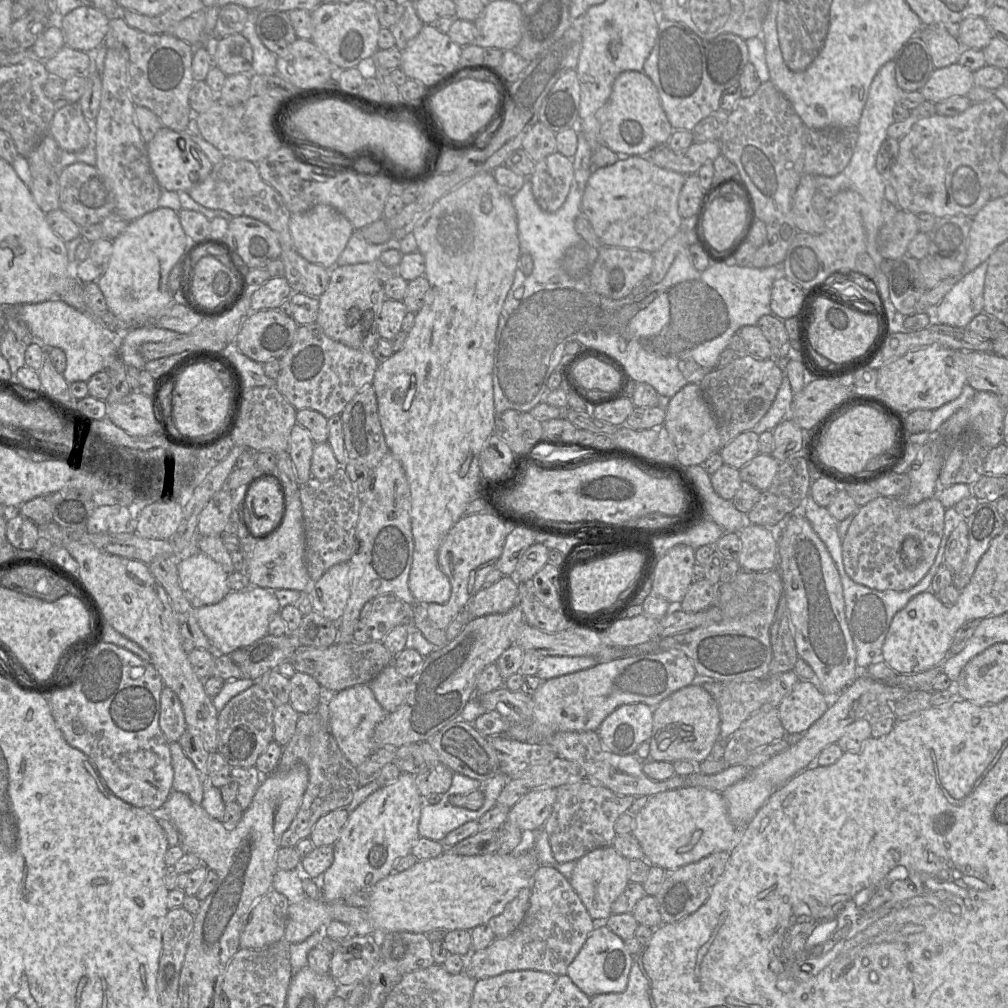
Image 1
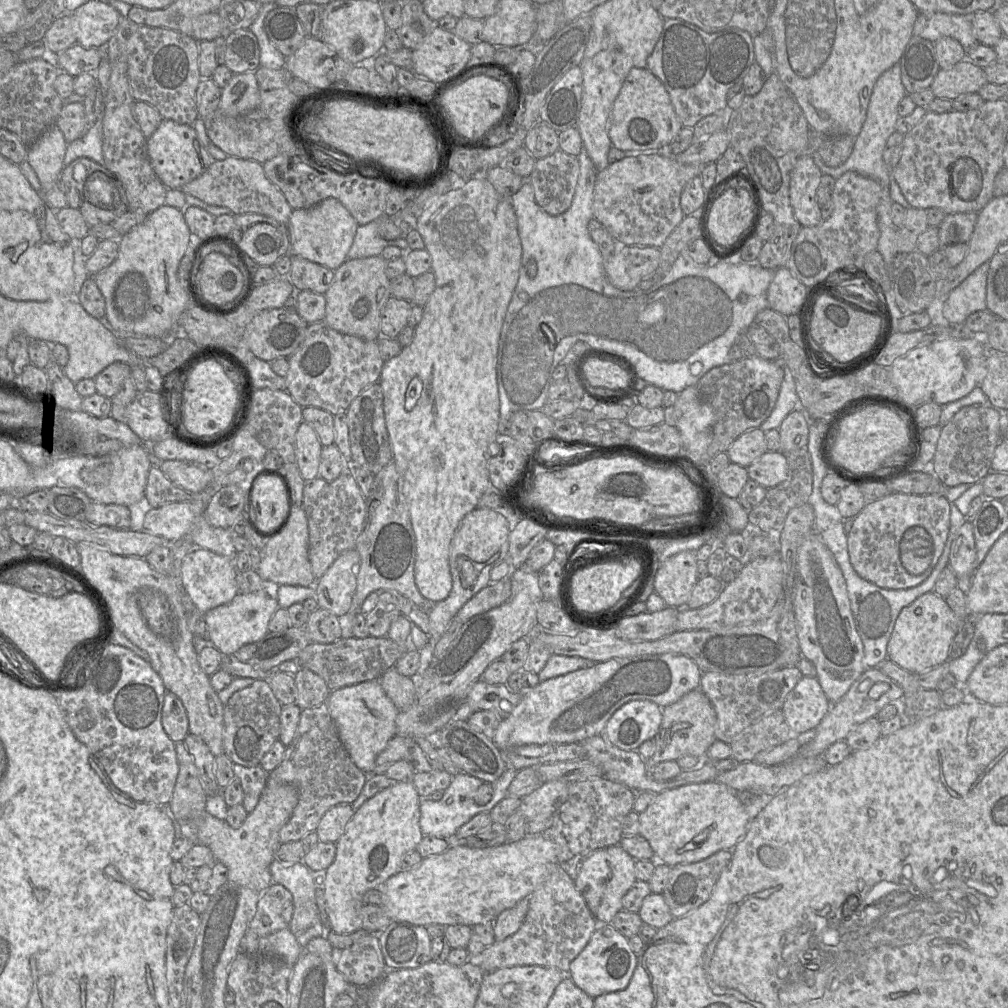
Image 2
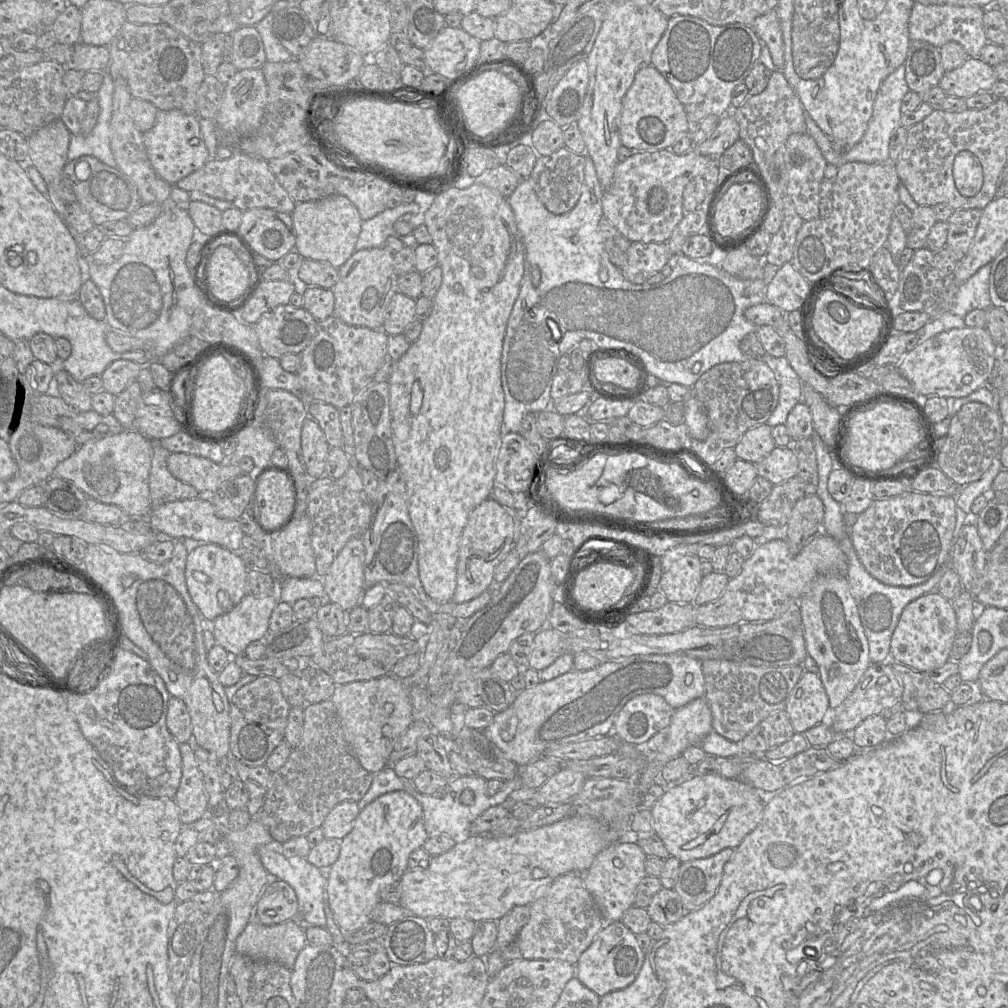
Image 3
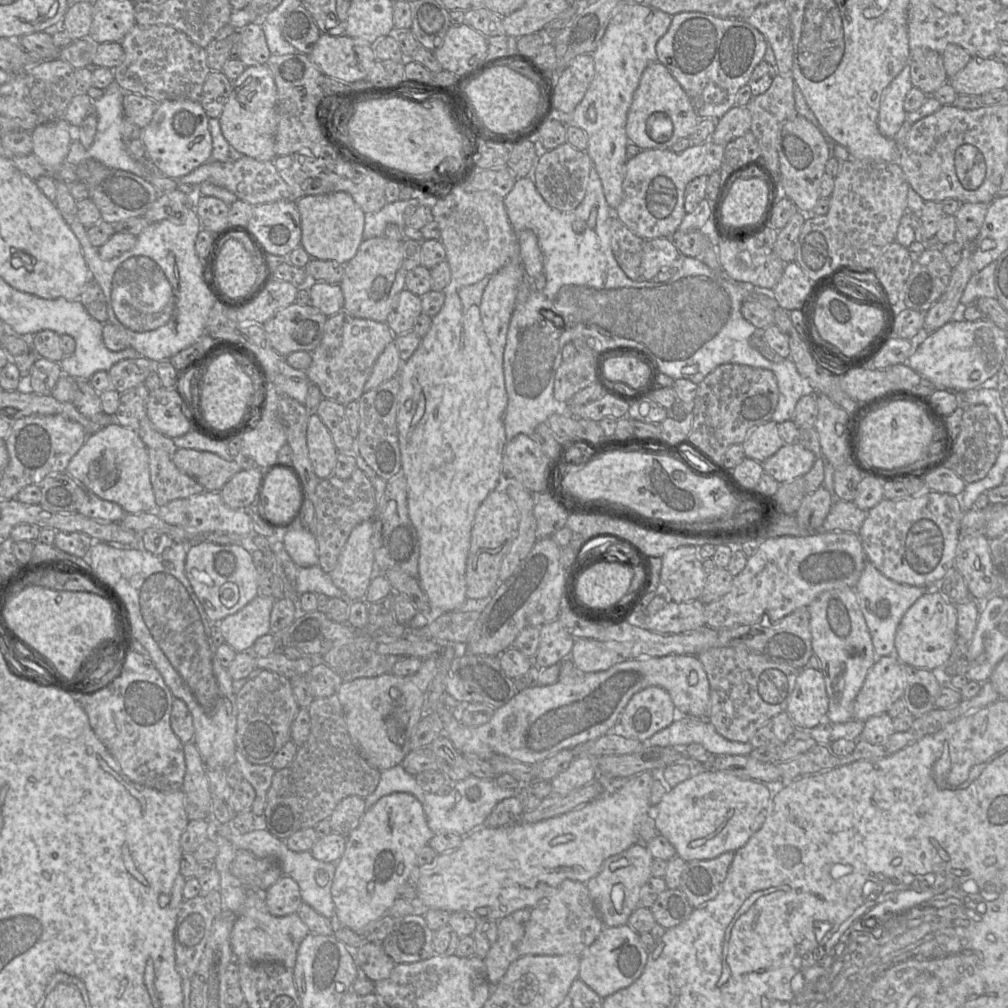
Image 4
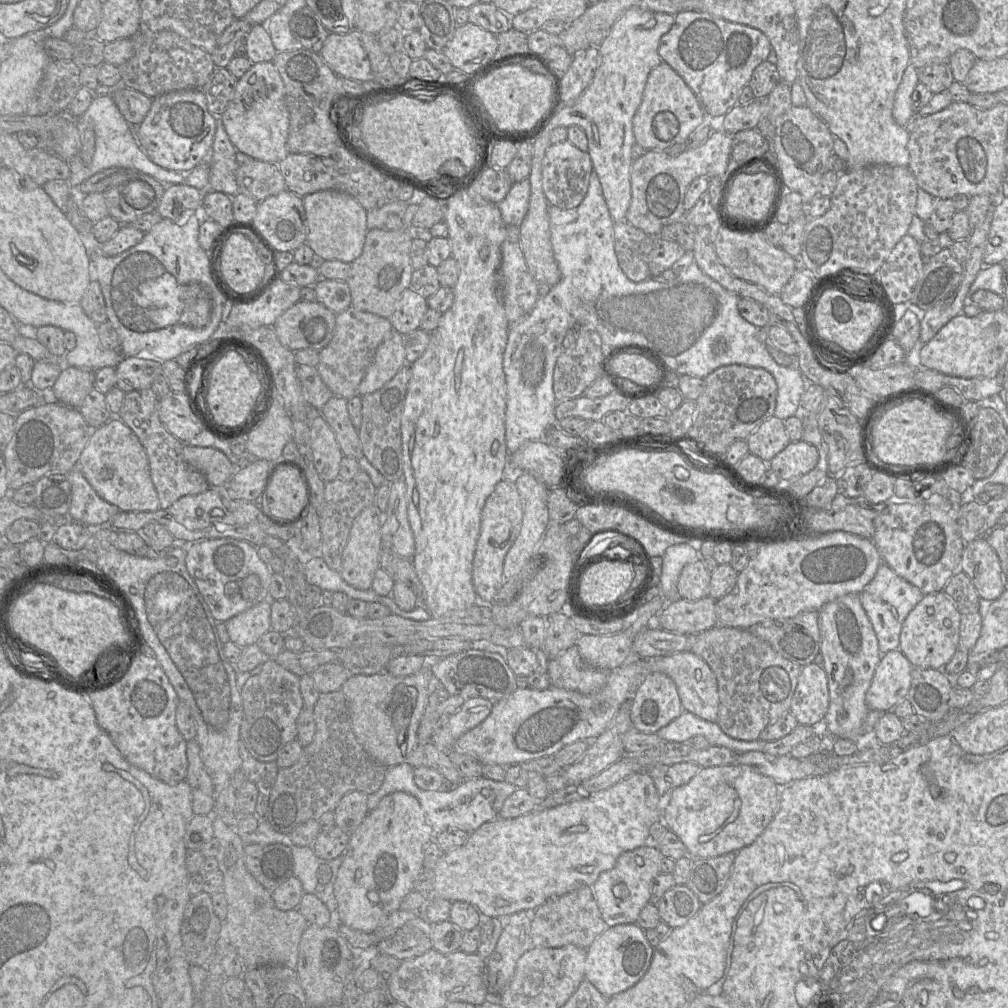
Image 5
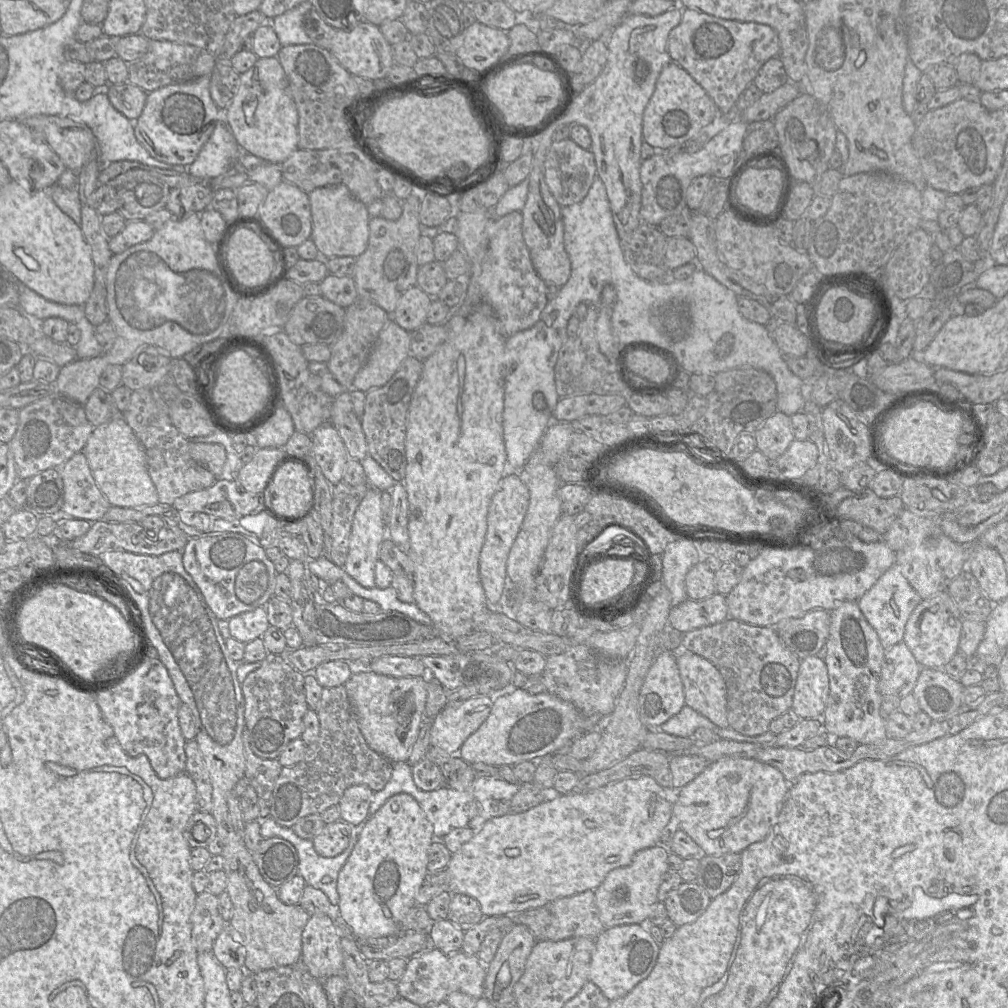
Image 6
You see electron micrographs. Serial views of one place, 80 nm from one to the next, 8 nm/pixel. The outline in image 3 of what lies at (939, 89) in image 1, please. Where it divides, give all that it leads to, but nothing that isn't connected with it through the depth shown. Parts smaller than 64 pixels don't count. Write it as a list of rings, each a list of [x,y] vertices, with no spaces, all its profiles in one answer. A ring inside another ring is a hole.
[[[968,57],[958,68],[945,72],[938,86],[947,96],[966,99],[979,92],[988,92],[996,81],[992,66],[980,58]]]

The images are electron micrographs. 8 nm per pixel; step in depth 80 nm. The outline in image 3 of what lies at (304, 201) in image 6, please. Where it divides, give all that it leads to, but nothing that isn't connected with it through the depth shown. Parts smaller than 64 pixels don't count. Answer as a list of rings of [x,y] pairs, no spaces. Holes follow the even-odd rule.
[[[252,208],[243,211],[243,217],[238,229],[236,229],[241,240],[249,247],[249,249],[258,257],[263,257],[276,262],[291,250],[295,250],[295,231],[291,213],[279,212],[270,208]]]

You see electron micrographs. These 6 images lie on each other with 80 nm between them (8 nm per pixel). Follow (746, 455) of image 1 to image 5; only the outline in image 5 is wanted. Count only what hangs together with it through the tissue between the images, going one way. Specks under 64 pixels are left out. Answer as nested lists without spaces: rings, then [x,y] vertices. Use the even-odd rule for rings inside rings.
[[[774,415],[753,431],[746,441],[749,452],[758,456],[766,463],[770,462],[791,442],[784,420]]]

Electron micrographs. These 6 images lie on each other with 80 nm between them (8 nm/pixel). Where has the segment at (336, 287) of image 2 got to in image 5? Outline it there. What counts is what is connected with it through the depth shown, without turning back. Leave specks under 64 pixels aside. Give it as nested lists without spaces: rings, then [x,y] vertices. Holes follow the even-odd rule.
[[[374,228],[368,230],[361,255],[351,262],[350,275],[346,282],[350,288],[351,306],[385,318],[390,318],[402,292],[410,288],[414,271],[410,260],[413,238],[410,230]]]

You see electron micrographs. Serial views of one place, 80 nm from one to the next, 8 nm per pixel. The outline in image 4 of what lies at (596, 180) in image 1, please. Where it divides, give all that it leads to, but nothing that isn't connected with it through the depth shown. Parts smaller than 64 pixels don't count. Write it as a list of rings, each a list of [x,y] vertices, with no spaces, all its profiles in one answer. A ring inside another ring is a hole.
[[[710,140],[681,153],[670,149],[642,150],[627,160],[622,185],[623,199],[614,215],[644,240],[670,238],[686,215],[684,200],[688,183],[699,176],[709,176],[718,171],[723,162],[724,150],[725,146]]]

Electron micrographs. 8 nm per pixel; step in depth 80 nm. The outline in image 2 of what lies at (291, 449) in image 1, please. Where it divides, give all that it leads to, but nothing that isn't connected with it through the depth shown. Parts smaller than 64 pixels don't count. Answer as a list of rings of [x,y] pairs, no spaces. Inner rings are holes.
[[[302,421],[295,435],[296,463],[305,481],[318,477],[322,444],[314,428]]]

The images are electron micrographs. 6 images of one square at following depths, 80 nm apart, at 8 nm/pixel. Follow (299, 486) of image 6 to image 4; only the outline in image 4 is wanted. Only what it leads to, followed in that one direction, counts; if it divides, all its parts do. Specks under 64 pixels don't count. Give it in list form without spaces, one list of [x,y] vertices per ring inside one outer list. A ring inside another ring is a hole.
[[[276,468],[264,479],[260,506],[262,517],[270,524],[288,520],[299,505],[299,491],[291,472]]]

